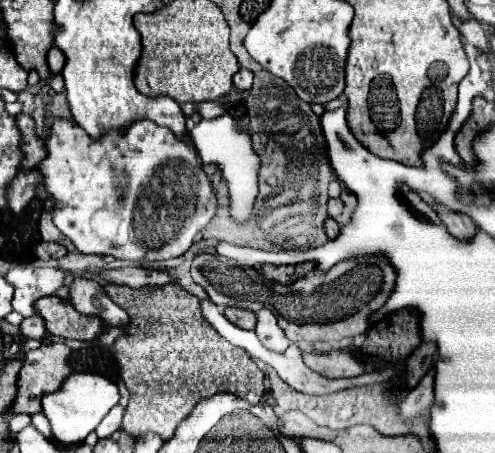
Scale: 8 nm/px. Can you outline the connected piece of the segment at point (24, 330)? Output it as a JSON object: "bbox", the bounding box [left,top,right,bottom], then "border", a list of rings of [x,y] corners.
{"bbox":[20,316,46,340],"border":[[[30,316],[30,318],[24,318],[22,324],[20,324],[20,334],[24,338],[36,338],[40,340],[44,336],[46,328],[44,328],[44,320],[40,316]]]}

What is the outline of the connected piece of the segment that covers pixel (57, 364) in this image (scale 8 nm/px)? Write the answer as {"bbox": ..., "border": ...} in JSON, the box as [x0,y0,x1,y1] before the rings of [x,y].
{"bbox":[12,344,72,416],"border":[[[42,344],[38,350],[28,350],[28,352],[20,350],[16,354],[16,358],[22,360],[22,368],[18,374],[18,392],[12,404],[12,412],[24,412],[30,416],[40,412],[40,394],[56,390],[56,386],[60,386],[60,382],[72,372],[68,366],[70,352],[72,350],[66,344]]]}

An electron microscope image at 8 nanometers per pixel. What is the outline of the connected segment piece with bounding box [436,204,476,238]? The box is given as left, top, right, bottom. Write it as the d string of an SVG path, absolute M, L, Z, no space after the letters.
M436 204L436 212L438 212L440 220L446 224L446 228L448 228L456 238L468 238L468 236L474 234L476 224L474 224L466 214L452 212L452 210L448 210L448 208L442 206L442 204Z

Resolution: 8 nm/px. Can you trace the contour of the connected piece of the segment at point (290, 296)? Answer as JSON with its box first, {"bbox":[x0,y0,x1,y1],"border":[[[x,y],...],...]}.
{"bbox":[192,256,396,342],"border":[[[364,256],[342,260],[324,274],[312,274],[298,278],[292,284],[278,284],[254,268],[226,268],[214,264],[200,270],[192,270],[192,278],[200,284],[210,300],[222,308],[236,306],[250,312],[272,308],[280,314],[278,326],[284,330],[290,342],[318,342],[318,340],[342,340],[354,338],[368,330],[370,318],[384,306],[396,284],[396,270],[388,266],[382,256]]]}

